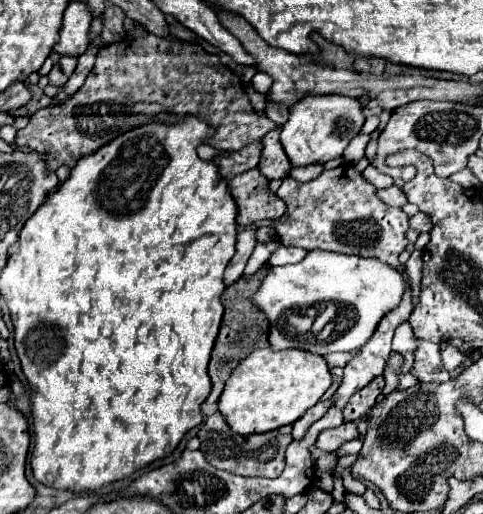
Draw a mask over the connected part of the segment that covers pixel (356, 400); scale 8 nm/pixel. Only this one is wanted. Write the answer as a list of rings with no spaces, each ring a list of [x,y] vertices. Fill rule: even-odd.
[[[378,376],[368,386],[358,390],[344,406],[344,422],[356,422],[364,418],[366,412],[376,404],[376,398],[382,394],[382,388],[384,388],[384,378]]]

